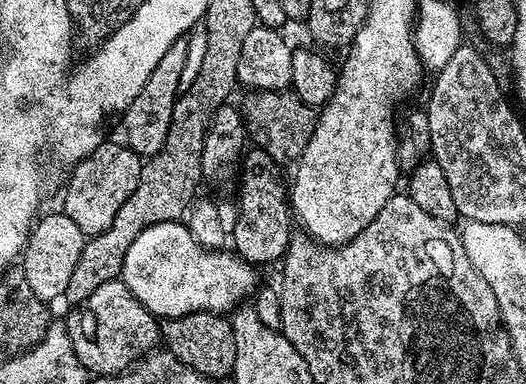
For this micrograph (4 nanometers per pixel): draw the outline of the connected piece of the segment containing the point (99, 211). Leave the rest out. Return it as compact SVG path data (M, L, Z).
M103 141L92 154L85 156L70 171L67 191L63 194L61 212L81 228L84 236L94 236L105 232L113 224L113 216L121 212L121 204L133 196L137 180L141 180L144 159L134 154L122 141Z

